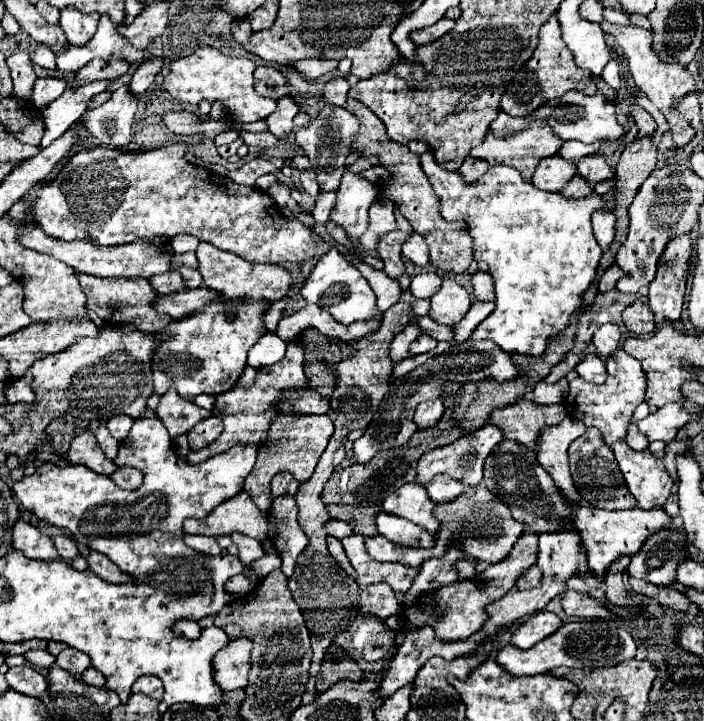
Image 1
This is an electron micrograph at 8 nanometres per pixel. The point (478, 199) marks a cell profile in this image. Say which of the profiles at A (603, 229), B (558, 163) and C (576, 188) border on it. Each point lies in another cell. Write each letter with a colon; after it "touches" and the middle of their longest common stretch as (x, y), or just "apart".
A: touches (593, 228)
B: touches (543, 188)
C: touches (574, 198)

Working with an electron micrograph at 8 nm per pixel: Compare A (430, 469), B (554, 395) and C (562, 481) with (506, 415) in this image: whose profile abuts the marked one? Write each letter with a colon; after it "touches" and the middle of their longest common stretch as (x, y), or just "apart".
A: touches (499, 427)
B: touches (545, 404)
C: touches (543, 431)

